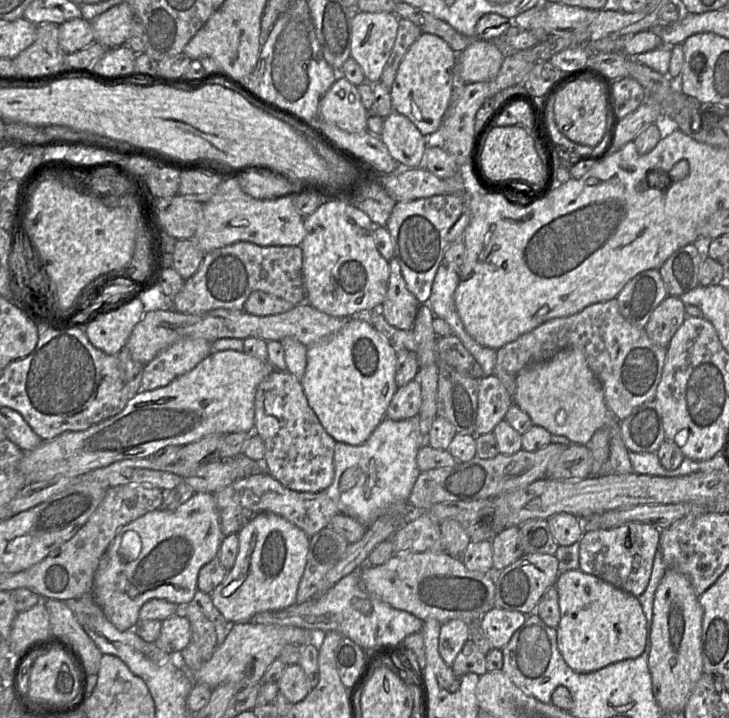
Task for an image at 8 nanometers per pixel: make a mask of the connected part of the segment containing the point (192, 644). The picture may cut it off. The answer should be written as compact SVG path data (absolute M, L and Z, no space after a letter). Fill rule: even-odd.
M198 589L182 613L190 622L191 638L178 659L184 667L195 672L222 645L235 623L224 618L213 605L210 594Z

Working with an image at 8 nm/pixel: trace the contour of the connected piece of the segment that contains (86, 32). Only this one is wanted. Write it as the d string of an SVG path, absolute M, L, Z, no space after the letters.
M75 18L58 26L58 41L64 53L74 53L95 42L92 24Z

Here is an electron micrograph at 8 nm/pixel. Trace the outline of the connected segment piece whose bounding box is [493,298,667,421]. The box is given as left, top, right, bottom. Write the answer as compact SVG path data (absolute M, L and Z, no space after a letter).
M616 298L589 305L571 316L544 322L496 350L493 375L512 396L516 376L522 369L547 361L565 349L579 349L584 353L590 369L603 385L606 405L618 421L623 421L636 407L655 398L667 349L654 344L645 328L628 322L619 311Z

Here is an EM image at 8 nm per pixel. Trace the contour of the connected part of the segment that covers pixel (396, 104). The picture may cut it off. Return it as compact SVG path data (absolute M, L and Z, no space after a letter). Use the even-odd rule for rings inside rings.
M421 33L399 64L390 88L392 109L408 117L424 136L439 129L450 106L457 55L440 36Z

